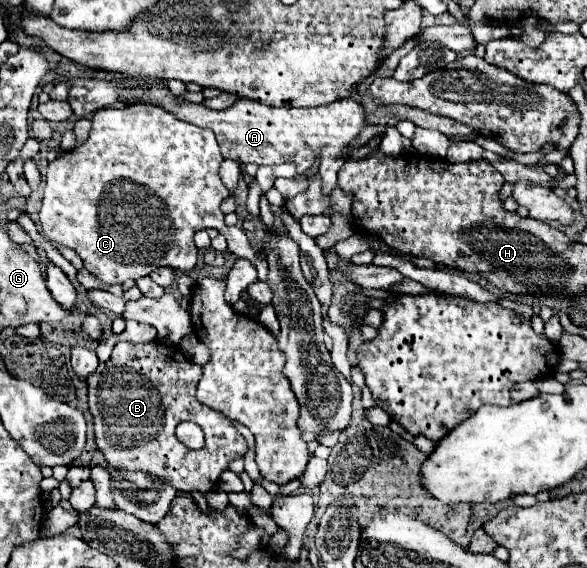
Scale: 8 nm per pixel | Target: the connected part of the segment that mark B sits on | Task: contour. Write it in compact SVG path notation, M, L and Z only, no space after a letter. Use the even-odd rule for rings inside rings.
M118 342L112 358L90 376L88 400L94 416L96 446L108 464L120 470L142 470L160 476L178 492L208 492L214 488L220 472L228 464L246 454L246 440L222 414L198 404L196 386L202 368L190 360L180 348L166 344L130 344ZM180 422L194 422L202 428L206 442L202 450L186 448L174 434Z

